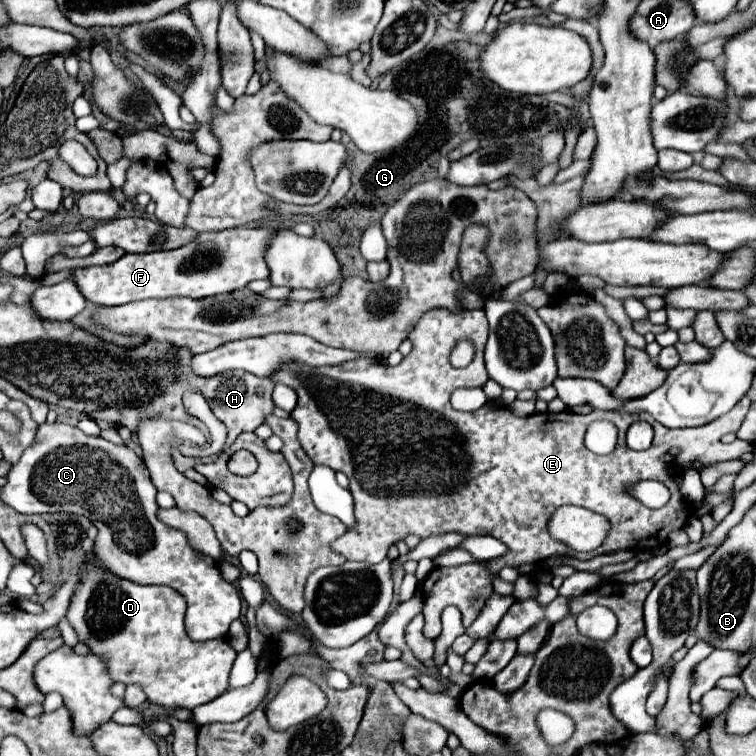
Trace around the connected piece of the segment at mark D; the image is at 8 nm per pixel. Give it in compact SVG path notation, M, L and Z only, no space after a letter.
M93 549L87 551L85 561L79 571L79 583L69 603L67 619L79 635L79 641L91 647L91 653L107 655L109 673L119 683L139 683L147 695L147 699L155 705L167 709L193 709L195 705L203 705L223 695L229 689L229 671L237 653L225 639L213 641L191 641L185 633L185 599L181 593L175 593L171 587L161 585L137 585L127 579L109 573L95 561Z

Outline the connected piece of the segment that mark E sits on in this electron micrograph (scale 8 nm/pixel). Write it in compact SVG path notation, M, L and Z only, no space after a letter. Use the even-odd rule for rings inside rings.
M433 309L427 311L419 319L417 327L411 331L413 351L397 367L379 365L367 357L357 357L353 361L345 361L335 367L309 367L297 361L289 361L283 363L281 369L271 375L275 383L289 385L291 389L295 389L299 397L299 403L293 409L291 417L299 425L299 443L303 451L309 455L309 459L315 465L327 465L333 471L345 473L351 481L349 489L355 495L355 527L351 527L345 535L341 535L331 543L331 549L335 553L347 557L349 561L379 563L387 555L391 543L401 541L411 533L419 537L429 537L445 531L457 531L467 535L493 535L495 539L501 539L509 547L509 553L505 557L495 558L487 564L469 563L465 566L440 568L429 573L429 577L423 581L423 603L425 603L423 635L427 639L439 637L442 631L441 614L447 605L455 605L463 615L463 627L469 627L479 615L487 597L493 593L491 573L499 573L505 566L515 567L521 563L535 565L551 555L591 559L591 557L577 557L577 555L601 555L619 549L645 551L645 549L661 547L663 543L667 543L667 535L675 529L681 529L691 515L691 507L681 497L675 477L679 477L687 469L701 471L705 467L723 461L739 459L743 453L753 451L753 445L749 441L735 439L731 445L723 445L719 441L727 431L737 431L741 427L751 405L747 397L743 397L723 417L693 429L667 429L659 425L645 411L619 413L619 411L593 409L589 415L575 415L571 411L561 411L555 415L533 413L526 417L517 417L511 413L509 407L501 407L501 409L481 407L473 413L459 413L449 403L451 393L459 387L483 387L489 379L484 363L487 335L489 335L489 323L485 311L481 309L463 311L459 315L447 313L445 309ZM459 339L469 339L475 343L473 361L465 369L453 369L449 365L449 351ZM595 419L609 419L619 429L617 447L609 455L595 455L583 445L583 435L589 423L593 423ZM633 421L647 421L655 429L653 445L647 451L633 451L625 443L627 427ZM671 449L679 449L679 453L671 463L663 463L661 457ZM643 479L657 479L667 485L667 489L671 491L671 499L665 507L647 509L637 499L627 495L627 485ZM561 505L579 505L609 519L611 529L605 537L605 543L597 551L577 553L549 535L547 523L553 511Z

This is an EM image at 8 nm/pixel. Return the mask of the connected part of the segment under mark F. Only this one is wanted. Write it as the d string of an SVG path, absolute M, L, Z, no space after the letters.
M227 229L217 233L199 233L199 237L173 251L157 253L127 253L119 261L103 267L75 269L71 281L79 287L89 303L97 305L125 305L143 299L191 297L205 299L213 295L231 293L245 287L253 279L267 279L269 269L263 261L267 237L275 229Z

